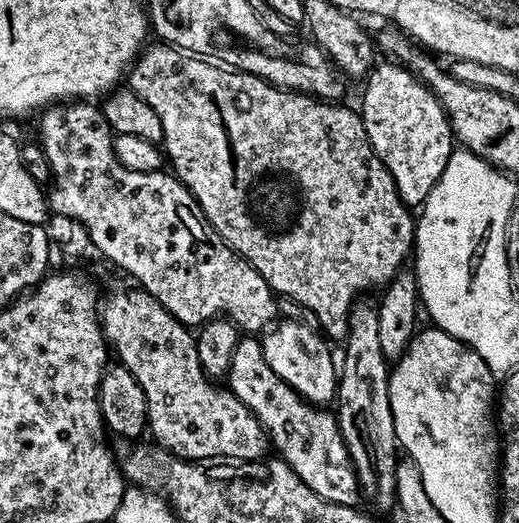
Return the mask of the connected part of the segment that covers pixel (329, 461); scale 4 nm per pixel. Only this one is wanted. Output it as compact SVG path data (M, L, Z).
M246 335L239 340L236 351L232 355L228 388L244 403L244 407L248 407L254 412L256 419L263 427L269 444L278 452L275 454L281 460L286 461L288 467L292 467L292 471L296 471L296 475L300 475L300 479L304 479L304 483L308 483L308 487L312 487L312 491L316 491L316 495L320 495L320 499L328 499L332 503L341 505L357 506L359 504L358 476L350 461L348 447L342 438L337 416L331 410L329 413L329 408L311 405L310 402L299 397L295 389L288 387L288 383L284 383L284 379L280 379L280 375L276 375L276 371L272 371L272 367L268 367L268 359L264 359L262 343L257 336Z

